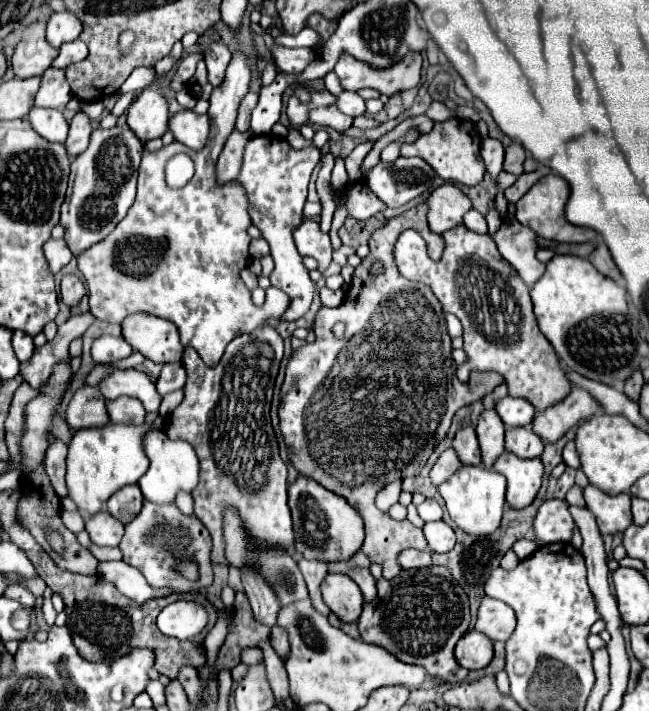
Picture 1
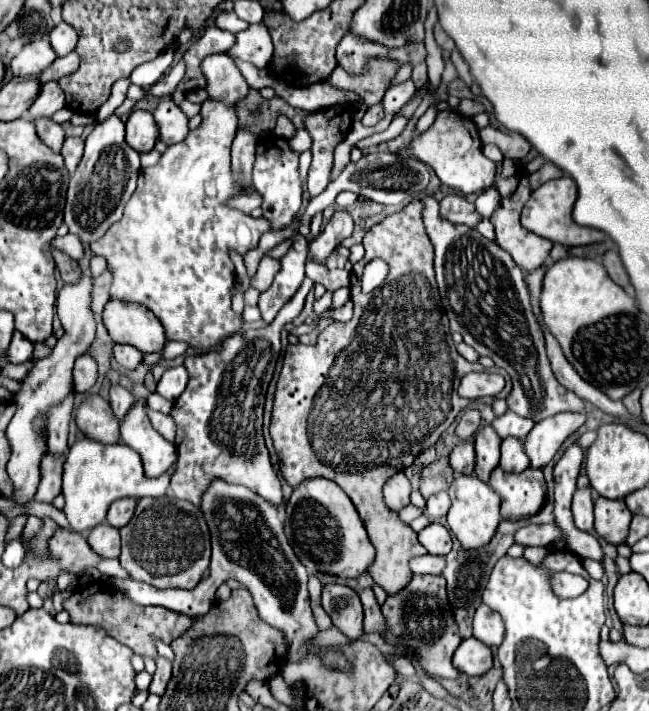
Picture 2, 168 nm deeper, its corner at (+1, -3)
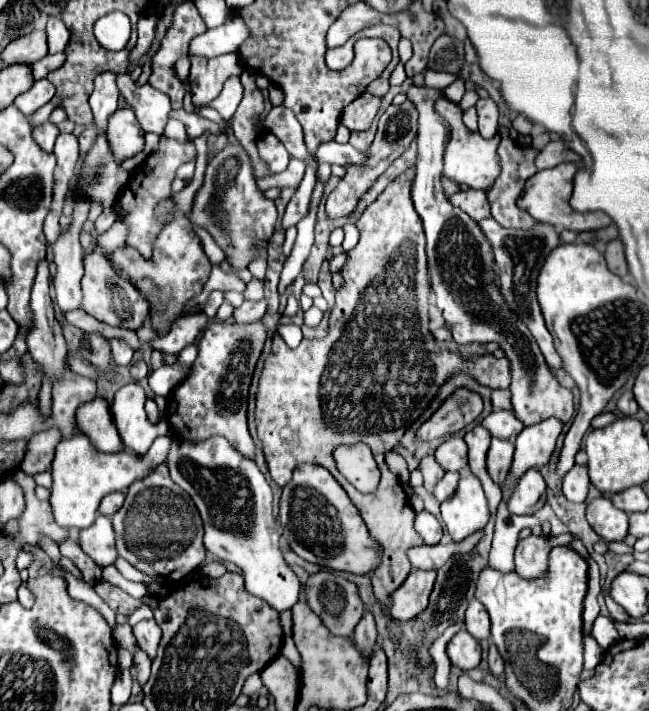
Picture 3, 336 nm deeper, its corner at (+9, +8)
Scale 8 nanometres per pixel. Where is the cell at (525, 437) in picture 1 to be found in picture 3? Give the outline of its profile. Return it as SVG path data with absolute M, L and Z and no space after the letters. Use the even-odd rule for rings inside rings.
M495 437L491 441L491 449L487 453L487 471L497 485L503 485L507 479L507 473L513 461L513 451L515 451L515 445L509 439Z

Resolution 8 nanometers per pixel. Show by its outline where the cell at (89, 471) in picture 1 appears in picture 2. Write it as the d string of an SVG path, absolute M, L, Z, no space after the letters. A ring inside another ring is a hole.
M89 438L75 442L63 464L63 496L65 496L65 516L73 532L87 532L105 520L111 502L119 498L143 498L143 496L163 496L170 485L173 466L158 479L149 479L143 472L141 458L135 450L125 444L101 444Z

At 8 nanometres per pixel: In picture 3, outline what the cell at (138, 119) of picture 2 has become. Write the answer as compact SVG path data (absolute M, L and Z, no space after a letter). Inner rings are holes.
M131 107L117 109L109 117L107 139L111 141L111 149L115 149L115 157L119 157L119 161L143 151L143 135L145 133Z

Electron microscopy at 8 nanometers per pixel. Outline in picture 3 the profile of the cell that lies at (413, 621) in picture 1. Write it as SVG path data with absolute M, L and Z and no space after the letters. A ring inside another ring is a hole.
M411 569L403 585L391 593L391 617L397 621L409 621L427 609L429 595L433 591L435 571Z

